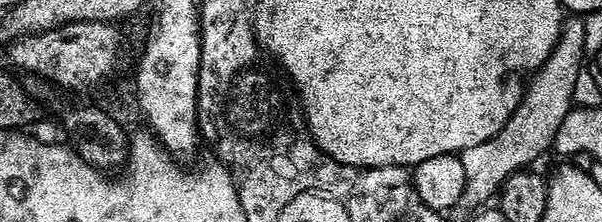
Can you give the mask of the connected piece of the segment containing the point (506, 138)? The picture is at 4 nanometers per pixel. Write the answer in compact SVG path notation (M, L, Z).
M567 16L562 22L562 33L558 36L552 55L548 55L548 59L525 82L522 102L508 123L504 123L504 127L500 127L492 139L484 139L484 143L476 143L476 147L468 147L460 154L466 180L461 199L463 206L485 206L489 202L486 200L490 196L491 200L513 173L533 166L533 161L545 149L549 150L553 146L556 131L560 131L560 123L564 123L564 115L568 115L575 104L574 92L578 89L578 76L584 73L582 60L586 56L582 17Z

